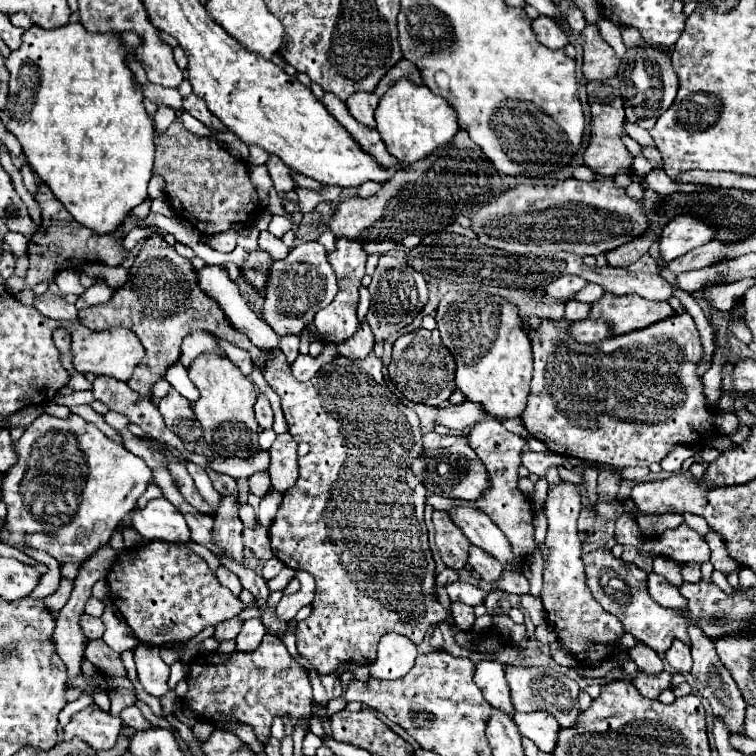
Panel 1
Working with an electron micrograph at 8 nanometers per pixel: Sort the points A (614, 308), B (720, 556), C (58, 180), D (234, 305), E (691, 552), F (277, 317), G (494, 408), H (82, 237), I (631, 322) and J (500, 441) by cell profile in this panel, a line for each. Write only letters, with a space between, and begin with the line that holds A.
A I
B
C
D
E
F
G
H
J

